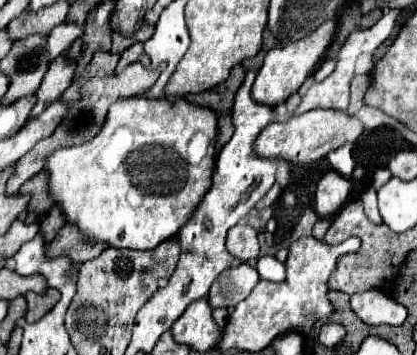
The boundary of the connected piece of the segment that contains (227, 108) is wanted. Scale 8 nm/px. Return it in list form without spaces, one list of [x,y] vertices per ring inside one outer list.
[[[235,66],[229,74],[229,78],[219,84],[215,90],[205,90],[201,94],[187,94],[185,100],[197,106],[205,106],[211,108],[217,114],[219,120],[219,130],[217,130],[217,144],[215,144],[215,156],[219,154],[221,146],[227,144],[227,140],[233,136],[233,124],[231,124],[231,106],[233,106],[233,98],[237,88],[241,86],[245,78],[245,70],[243,66]]]

